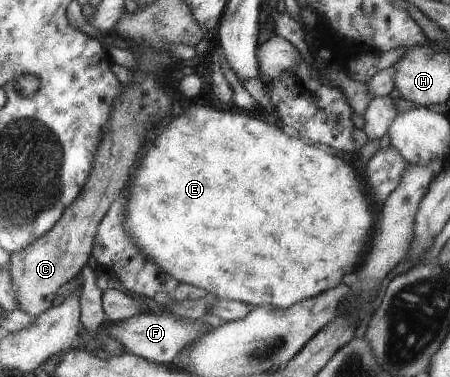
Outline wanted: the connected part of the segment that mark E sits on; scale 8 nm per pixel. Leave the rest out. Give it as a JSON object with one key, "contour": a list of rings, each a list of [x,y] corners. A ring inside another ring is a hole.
{"contour":[[[195,100],[188,102],[184,113],[178,113],[170,118],[162,127],[160,137],[152,141],[152,147],[148,147],[147,155],[133,165],[133,174],[130,174],[129,181],[124,187],[128,191],[128,201],[122,209],[124,217],[122,221],[128,239],[132,239],[132,243],[146,259],[154,261],[166,275],[174,277],[180,283],[203,288],[208,294],[217,298],[246,303],[252,307],[272,305],[288,309],[304,299],[310,299],[322,291],[337,287],[346,273],[346,267],[358,261],[364,249],[364,241],[374,225],[372,205],[364,193],[364,185],[360,183],[354,167],[344,159],[340,159],[338,155],[328,153],[322,144],[304,143],[302,138],[290,137],[290,134],[286,135],[276,125],[264,123],[246,113],[220,111],[197,102]]]}

